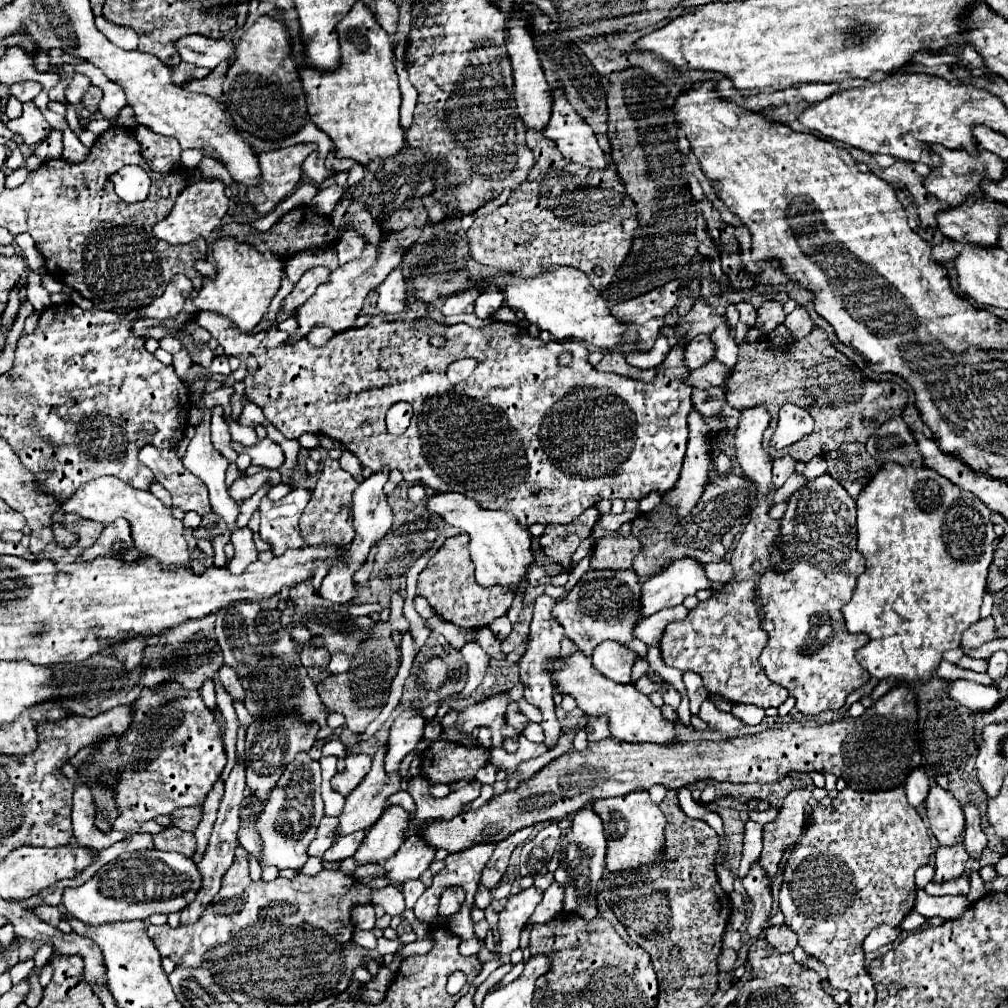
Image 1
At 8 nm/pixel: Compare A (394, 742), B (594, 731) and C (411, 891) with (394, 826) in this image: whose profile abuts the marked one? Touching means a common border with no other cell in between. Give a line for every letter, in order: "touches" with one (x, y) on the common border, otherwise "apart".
A: apart
B: apart
C: apart

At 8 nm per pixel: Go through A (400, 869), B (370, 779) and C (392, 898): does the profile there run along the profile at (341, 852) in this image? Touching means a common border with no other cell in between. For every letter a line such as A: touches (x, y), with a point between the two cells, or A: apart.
A: apart
B: touches (351, 833)
C: apart

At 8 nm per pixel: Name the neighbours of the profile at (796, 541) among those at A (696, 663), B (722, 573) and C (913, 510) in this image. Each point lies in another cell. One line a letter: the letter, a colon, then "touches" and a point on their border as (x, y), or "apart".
A: touches (761, 606)
B: apart
C: touches (851, 596)

